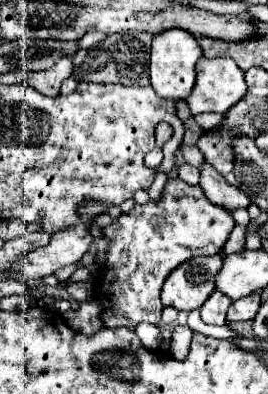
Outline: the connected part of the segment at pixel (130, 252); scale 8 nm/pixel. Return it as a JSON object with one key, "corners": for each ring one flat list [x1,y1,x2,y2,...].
{"corners":[[169,179,161,199,135,205,129,213,121,213,111,225,103,227,109,251,97,289,103,295,111,295,111,305,117,307,117,313,101,313,101,323,105,327,129,329,135,329,139,323,159,325,163,309,159,293,165,277,191,257,219,253,233,225,231,215,219,205,213,205,199,185,187,185,181,179]]}

